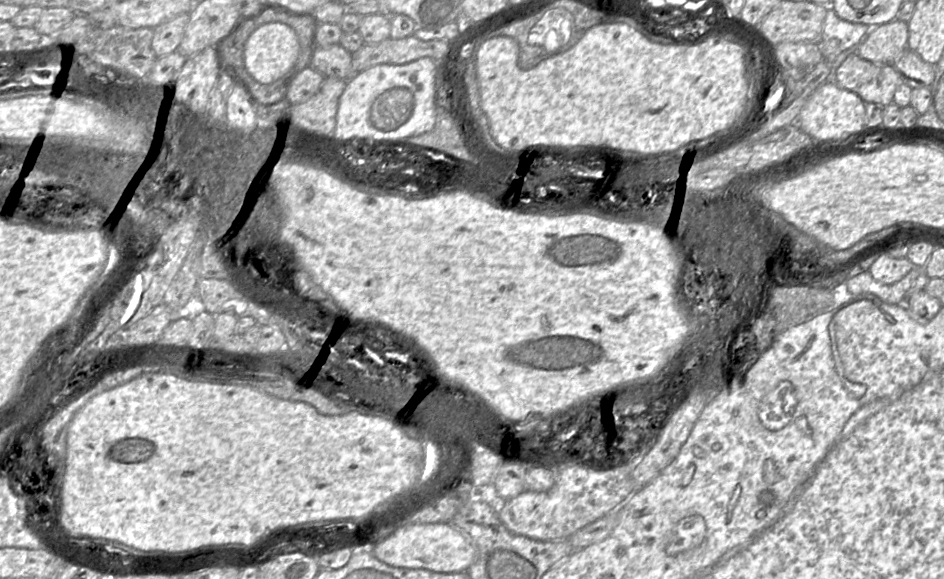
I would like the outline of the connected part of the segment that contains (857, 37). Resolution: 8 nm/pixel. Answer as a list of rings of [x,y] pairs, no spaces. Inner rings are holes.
[[[828,6],[823,23],[821,40],[837,39],[840,41],[840,51],[851,47],[858,47],[869,33],[871,27],[863,23],[853,23],[841,19],[835,11]]]

